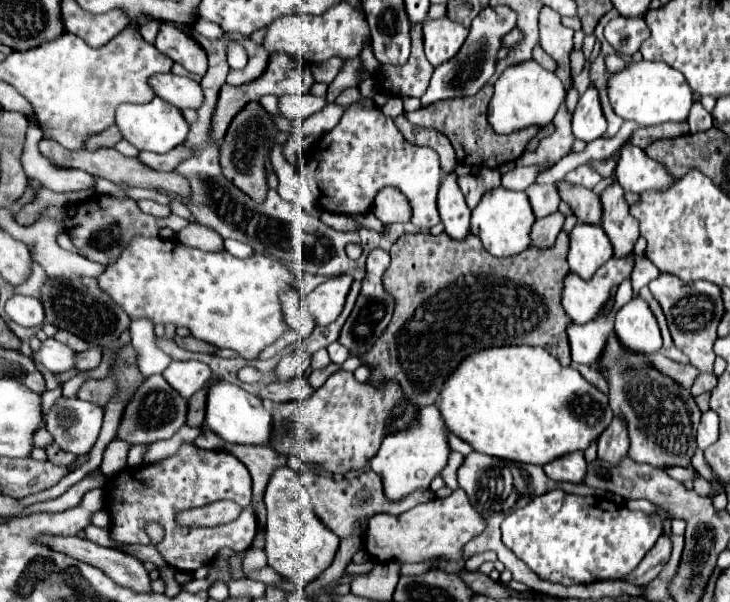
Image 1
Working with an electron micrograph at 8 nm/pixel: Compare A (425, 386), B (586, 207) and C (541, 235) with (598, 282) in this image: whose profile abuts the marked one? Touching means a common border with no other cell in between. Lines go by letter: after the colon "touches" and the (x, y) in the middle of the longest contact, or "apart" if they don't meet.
A: touches (561, 299)
B: apart
C: apart

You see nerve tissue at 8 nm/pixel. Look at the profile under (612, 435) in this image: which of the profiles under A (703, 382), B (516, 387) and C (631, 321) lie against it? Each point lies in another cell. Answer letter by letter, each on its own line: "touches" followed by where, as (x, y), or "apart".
A: apart
B: touches (606, 427)
C: apart

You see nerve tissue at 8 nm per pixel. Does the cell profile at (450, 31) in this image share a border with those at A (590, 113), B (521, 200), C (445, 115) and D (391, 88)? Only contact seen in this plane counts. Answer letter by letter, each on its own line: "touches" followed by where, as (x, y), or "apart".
A: apart
B: apart
C: apart
D: touches (423, 47)

